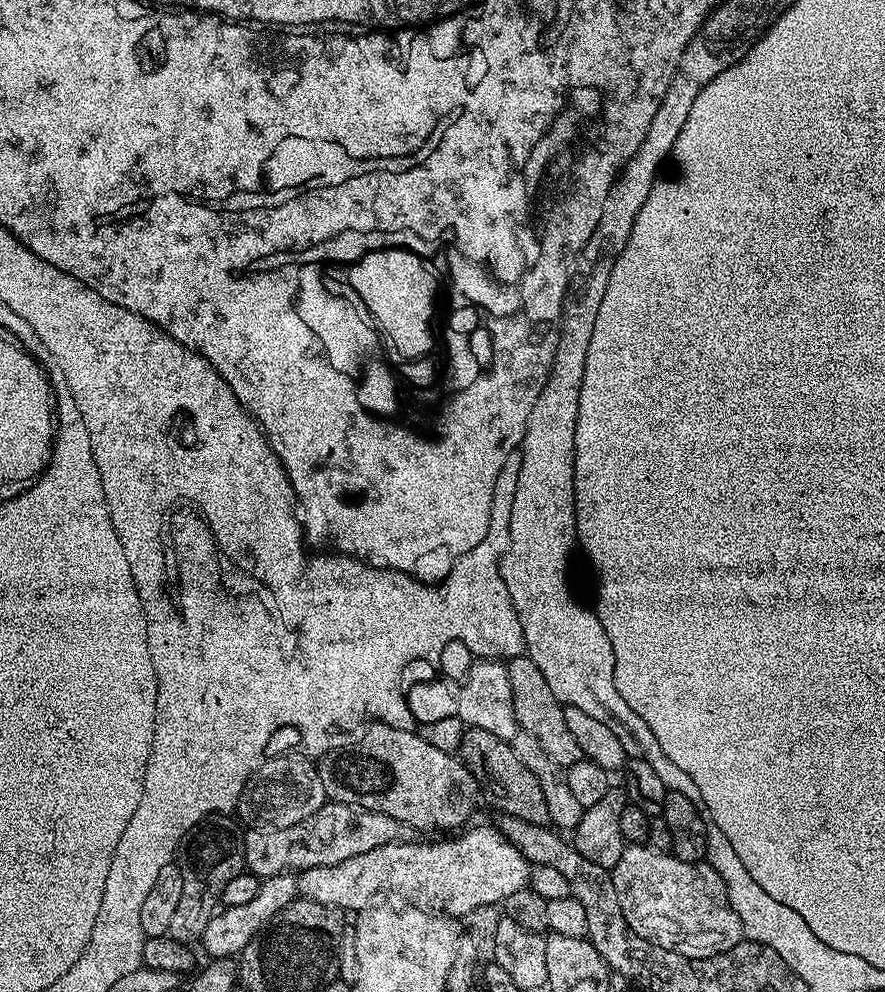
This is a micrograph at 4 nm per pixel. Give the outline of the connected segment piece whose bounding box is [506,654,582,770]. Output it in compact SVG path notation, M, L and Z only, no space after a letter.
M527 654L512 657L507 661L506 667L514 702L514 718L519 731L530 734L530 738L535 738L538 746L542 746L542 750L550 754L552 761L561 770L567 770L577 764L582 759L582 753L578 742L574 742L574 734L570 734L566 726L565 705L561 704L558 698L554 698L554 690L550 690L546 678L542 678L542 670L538 670L538 666Z

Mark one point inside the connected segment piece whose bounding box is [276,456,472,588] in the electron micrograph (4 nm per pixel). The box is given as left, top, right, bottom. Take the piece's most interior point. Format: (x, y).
(433, 569)

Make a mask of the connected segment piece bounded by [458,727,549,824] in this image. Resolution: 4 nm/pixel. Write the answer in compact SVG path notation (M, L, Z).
M465 727L460 743L459 759L464 761L465 766L474 774L476 783L497 804L503 815L522 818L522 822L534 822L535 824L548 824L548 811L546 810L546 794L542 794L542 786L522 766L522 758L514 754L511 743L486 730Z

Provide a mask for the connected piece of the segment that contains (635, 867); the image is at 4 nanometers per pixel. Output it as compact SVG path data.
M647 843L628 844L622 850L622 858L618 858L618 862L610 871L614 890L618 890L622 914L634 930L634 934L691 960L701 960L729 952L745 939L745 928L733 910L732 903L728 901L728 887L724 885L724 879L715 872L711 863L682 862L671 852L659 852L649 848Z

